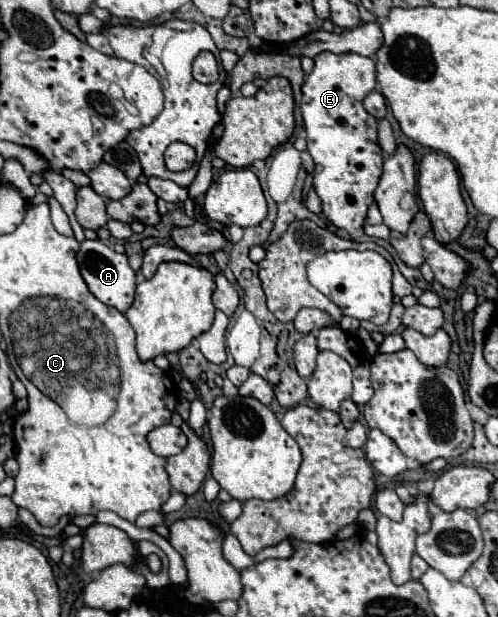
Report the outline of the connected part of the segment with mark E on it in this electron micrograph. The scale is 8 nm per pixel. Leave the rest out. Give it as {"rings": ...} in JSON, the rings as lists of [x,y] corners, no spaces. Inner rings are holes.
{"rings":[[[322,52],[314,58],[314,70],[308,74],[304,86],[302,86],[302,116],[304,116],[304,126],[306,126],[306,142],[308,142],[308,152],[314,160],[314,190],[322,200],[322,208],[326,218],[346,230],[346,232],[356,232],[362,228],[366,220],[368,206],[374,202],[372,194],[376,190],[376,180],[382,174],[382,162],[384,154],[382,148],[378,146],[376,140],[376,118],[370,116],[362,100],[376,88],[376,66],[374,60],[348,52],[348,54],[332,54],[332,52]]]}

